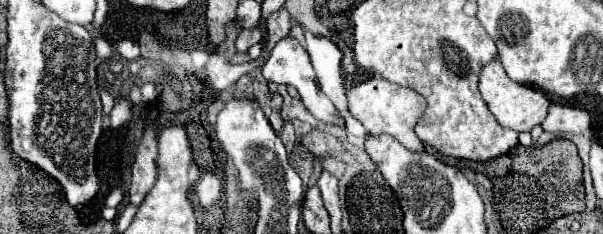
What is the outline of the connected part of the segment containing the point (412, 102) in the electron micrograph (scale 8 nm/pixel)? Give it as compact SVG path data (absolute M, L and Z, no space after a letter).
M369 78L361 84L355 84L351 90L347 90L347 98L349 98L351 114L365 126L367 132L377 132L377 134L387 132L393 138L397 138L405 148L413 152L423 150L423 142L413 132L417 118L425 110L425 100L421 98L421 94L399 84L391 84L383 78Z

